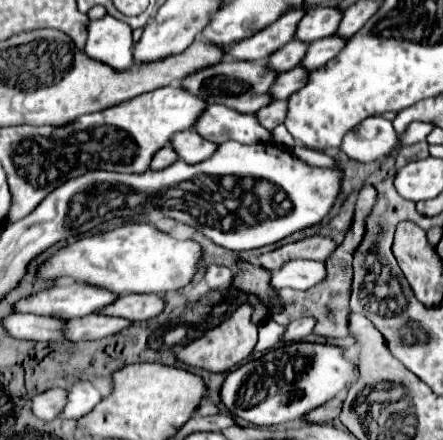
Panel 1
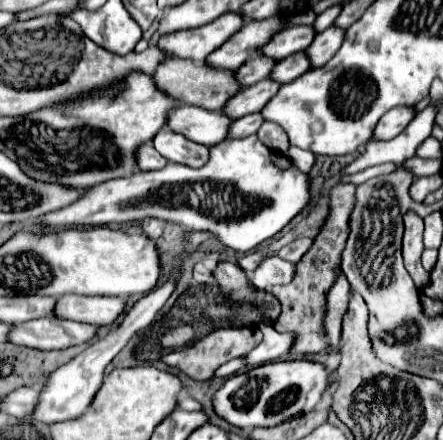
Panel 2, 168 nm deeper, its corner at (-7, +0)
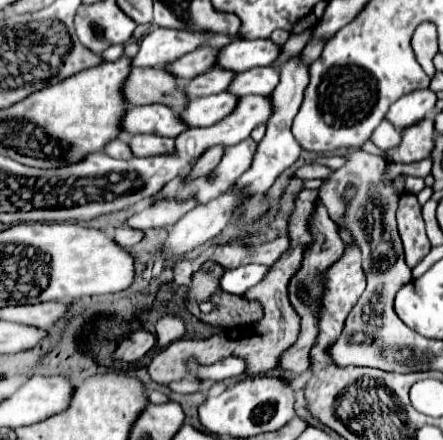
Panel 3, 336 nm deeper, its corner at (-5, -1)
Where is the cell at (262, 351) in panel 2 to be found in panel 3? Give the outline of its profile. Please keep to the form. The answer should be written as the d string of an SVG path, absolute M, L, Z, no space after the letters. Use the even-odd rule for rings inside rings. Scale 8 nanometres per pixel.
M226 357L210 367L200 367L194 361L188 361L190 375L202 381L222 381L222 379L240 379L246 375L246 361L242 357Z

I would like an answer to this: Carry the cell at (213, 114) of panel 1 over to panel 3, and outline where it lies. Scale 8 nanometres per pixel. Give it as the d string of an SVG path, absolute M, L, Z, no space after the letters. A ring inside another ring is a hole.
M148 105L148 107L130 107L126 113L124 131L130 135L152 133L160 137L178 137L190 129L190 125L166 105Z

